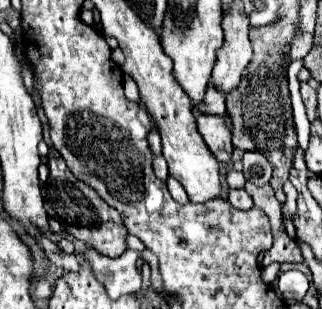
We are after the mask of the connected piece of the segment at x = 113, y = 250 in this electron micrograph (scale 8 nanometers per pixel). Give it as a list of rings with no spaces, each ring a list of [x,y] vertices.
[[[55,150],[49,152],[49,172],[51,172],[49,180],[43,186],[43,202],[45,202],[47,214],[55,218],[57,222],[61,222],[67,234],[95,248],[99,254],[109,258],[121,256],[127,250],[127,242],[125,242],[127,228],[123,224],[121,214],[115,208],[111,208],[105,200],[101,200],[91,186],[77,180]]]

